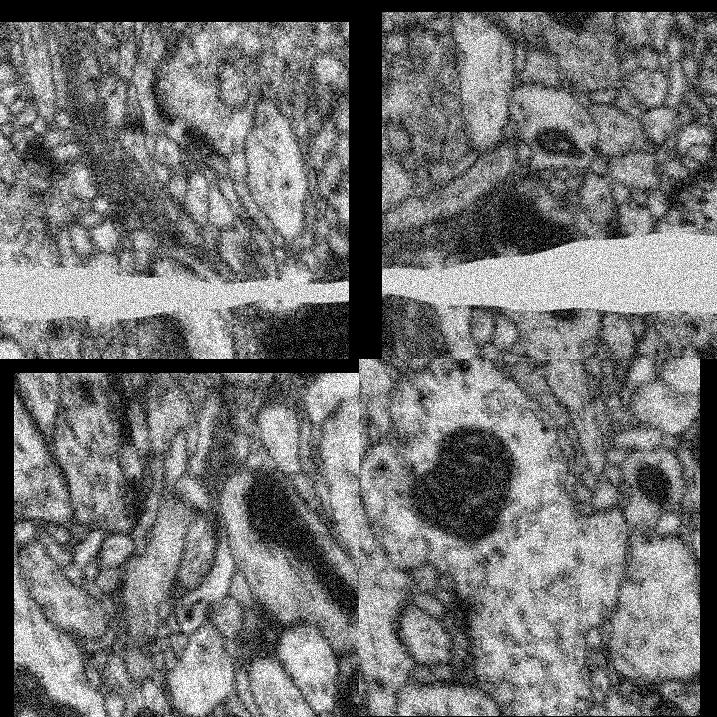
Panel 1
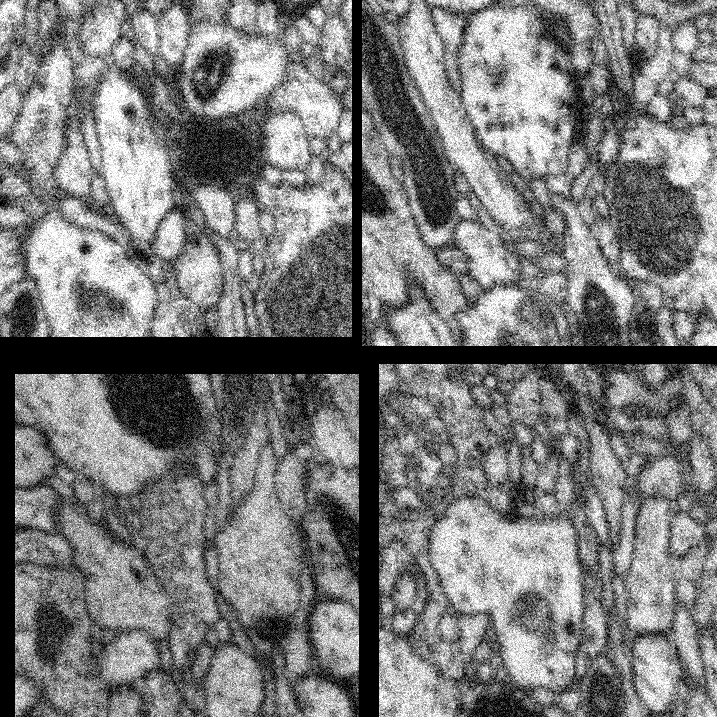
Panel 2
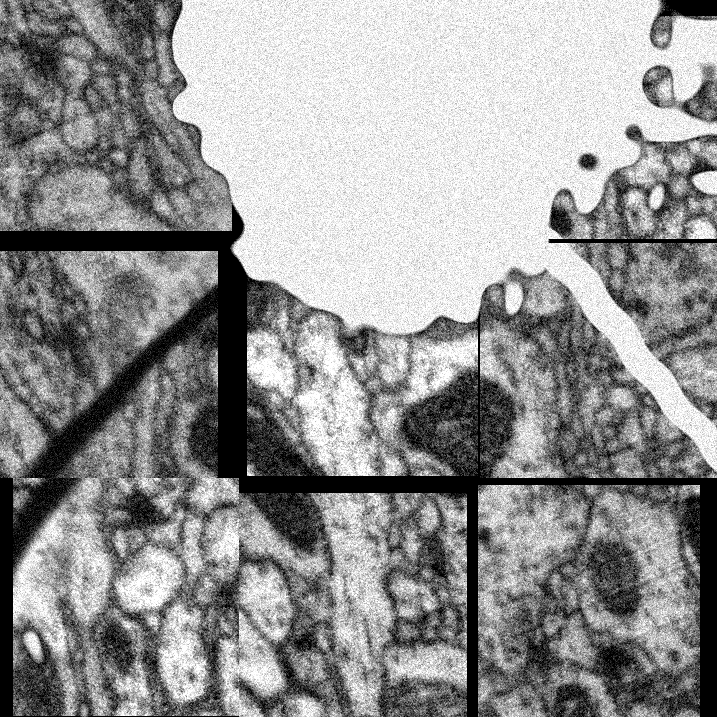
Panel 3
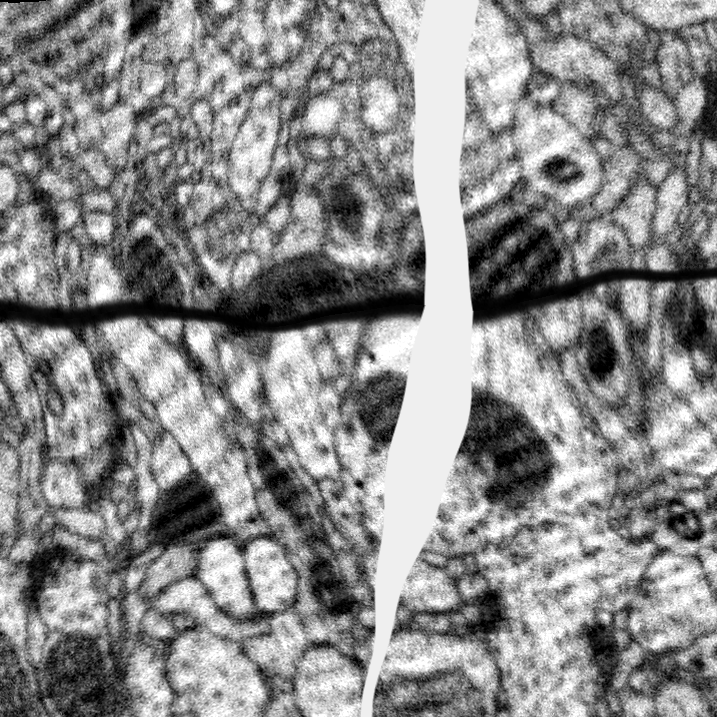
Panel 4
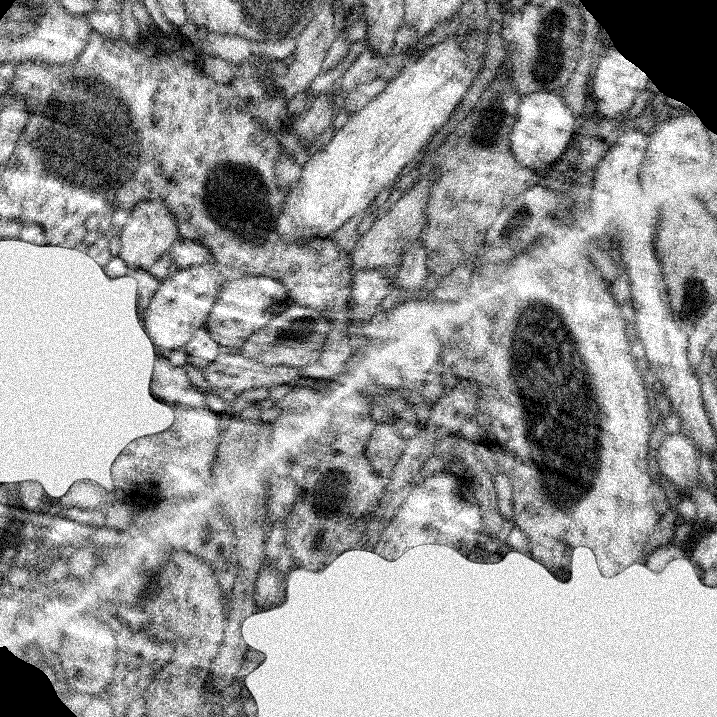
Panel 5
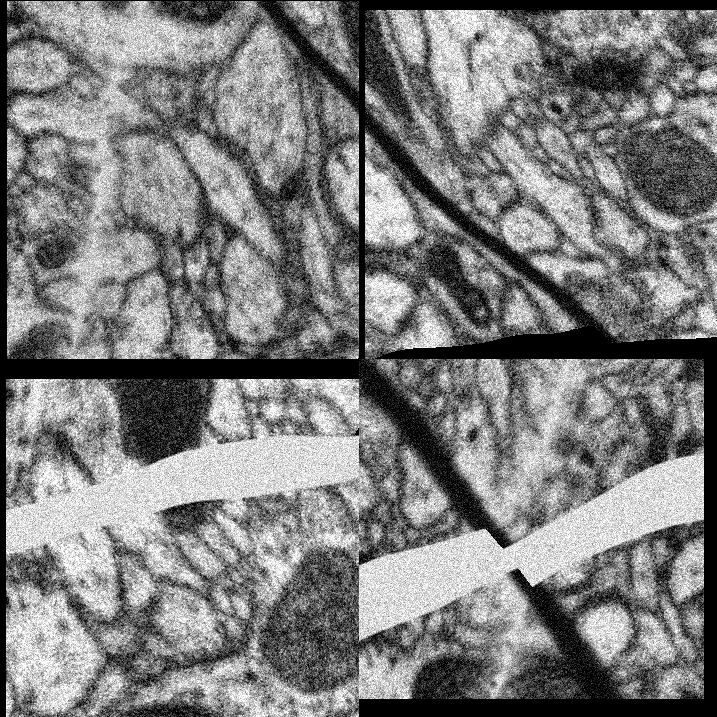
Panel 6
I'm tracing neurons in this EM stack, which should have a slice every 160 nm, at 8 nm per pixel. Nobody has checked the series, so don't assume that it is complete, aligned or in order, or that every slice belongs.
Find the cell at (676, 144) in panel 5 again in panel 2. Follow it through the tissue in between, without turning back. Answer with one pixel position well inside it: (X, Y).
(235, 685)

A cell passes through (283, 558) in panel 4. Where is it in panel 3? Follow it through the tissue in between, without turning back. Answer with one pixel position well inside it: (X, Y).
(262, 590)

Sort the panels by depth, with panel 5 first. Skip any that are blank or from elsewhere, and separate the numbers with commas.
5, 6, 2, 3, 1, 4

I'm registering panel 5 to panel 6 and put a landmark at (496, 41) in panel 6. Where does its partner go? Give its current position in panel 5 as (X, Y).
(296, 180)

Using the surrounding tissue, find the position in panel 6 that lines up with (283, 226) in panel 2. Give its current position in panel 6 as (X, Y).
(258, 557)

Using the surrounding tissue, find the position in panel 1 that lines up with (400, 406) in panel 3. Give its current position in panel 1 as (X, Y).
(404, 478)

